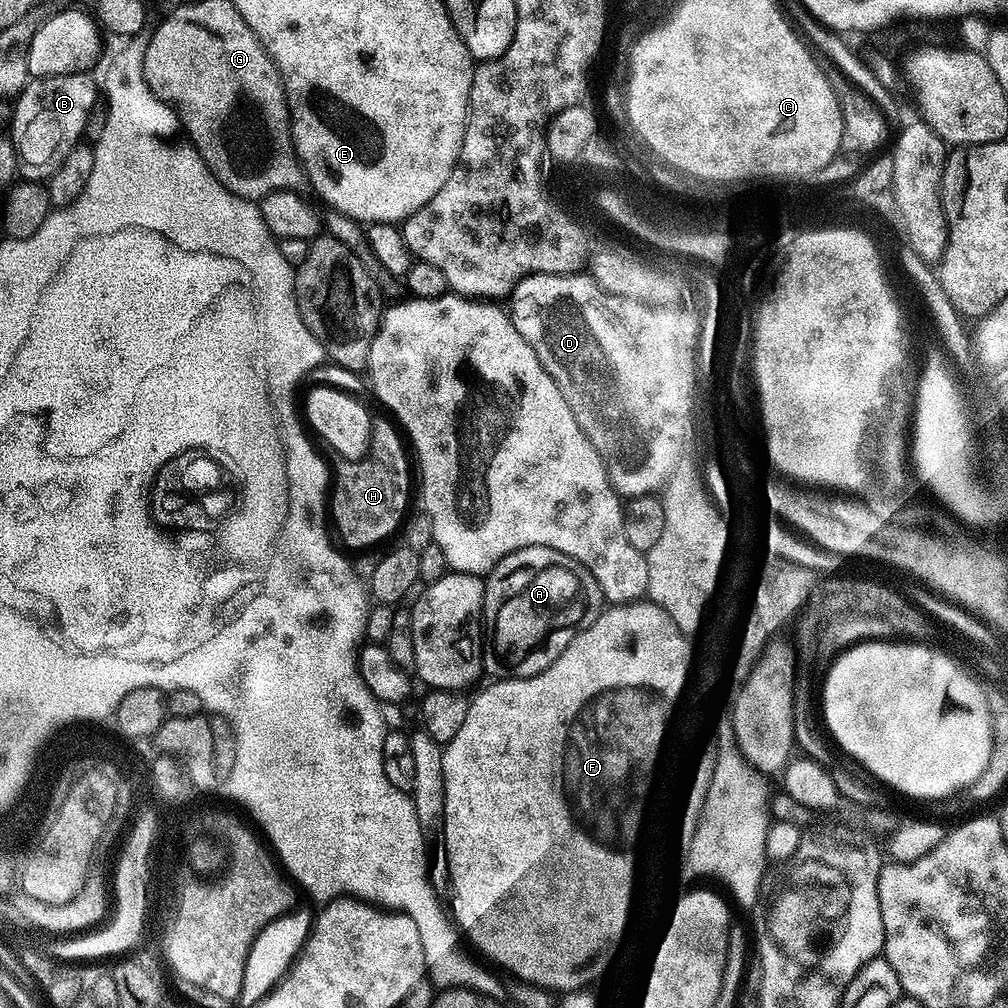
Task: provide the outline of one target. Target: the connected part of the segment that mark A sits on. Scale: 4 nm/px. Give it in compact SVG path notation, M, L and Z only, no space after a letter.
M526 546L502 557L484 580L483 667L488 669L495 664L501 664L504 668L512 668L515 664L522 663L551 632L556 632L559 628L575 629L585 619L584 580L586 581L586 573L581 564L574 562L566 554L550 550L546 546Z

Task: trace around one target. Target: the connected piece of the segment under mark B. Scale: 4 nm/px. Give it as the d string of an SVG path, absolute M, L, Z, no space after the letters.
M71 72L61 76L42 76L29 79L27 86L15 97L12 109L10 139L16 147L19 160L19 175L25 180L48 182L59 167L65 162L67 155L81 143L87 120L94 115L92 108L98 96L98 84L91 80L88 72Z

